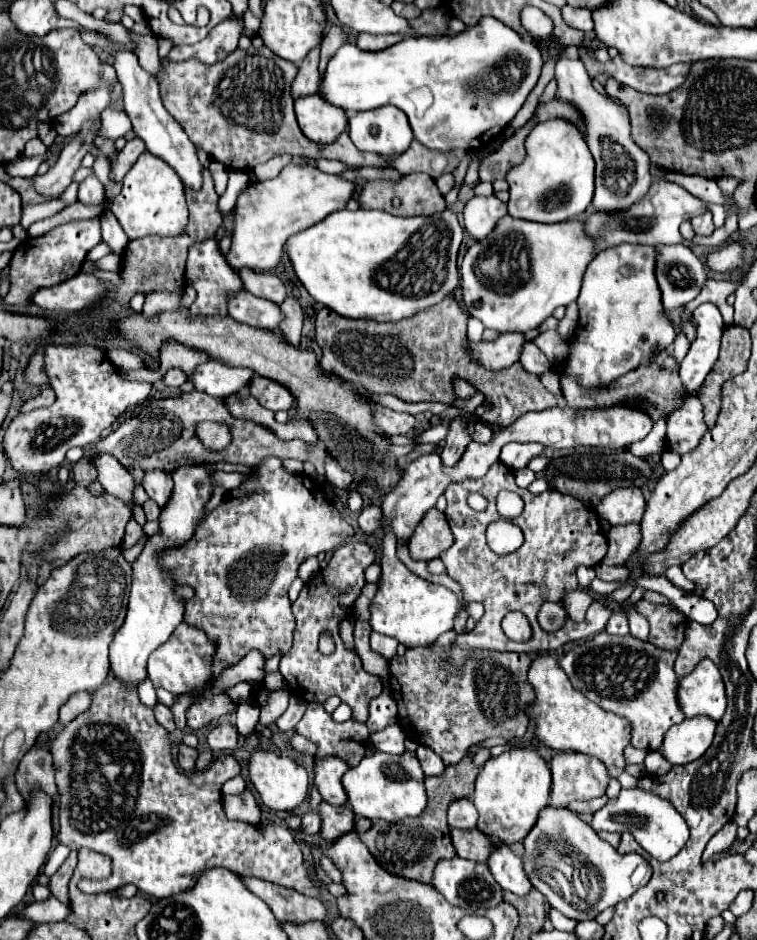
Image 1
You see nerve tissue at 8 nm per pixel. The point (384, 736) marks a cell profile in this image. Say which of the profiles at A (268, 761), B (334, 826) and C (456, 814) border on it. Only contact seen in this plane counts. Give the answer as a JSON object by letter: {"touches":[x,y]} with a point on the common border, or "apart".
{"A":"apart","B":"apart","C":"apart"}

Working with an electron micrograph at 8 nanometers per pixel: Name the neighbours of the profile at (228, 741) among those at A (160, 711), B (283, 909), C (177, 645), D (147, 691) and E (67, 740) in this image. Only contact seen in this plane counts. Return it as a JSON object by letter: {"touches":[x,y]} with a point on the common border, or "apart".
{"A":"apart","B":"apart","C":"apart","D":"apart","E":{"touches":[224,751]}}

